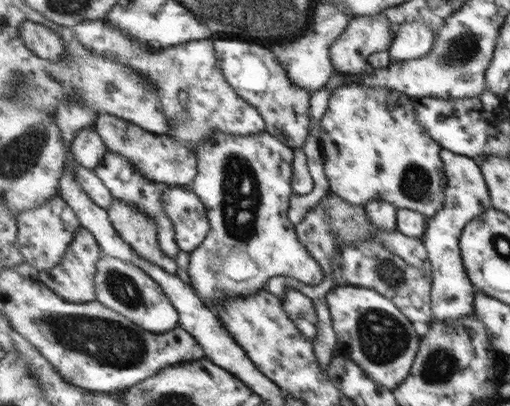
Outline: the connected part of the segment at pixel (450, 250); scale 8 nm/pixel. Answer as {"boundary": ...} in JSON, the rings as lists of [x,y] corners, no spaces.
{"boundary":[[[448,149],[441,151],[441,158],[445,163],[448,178],[446,200],[443,209],[435,217],[429,218],[423,239],[434,268],[433,322],[454,322],[454,320],[460,320],[460,318],[474,314],[474,298],[477,292],[463,260],[460,244],[462,232],[467,224],[490,210],[493,204],[490,188],[477,160],[451,152]]]}

